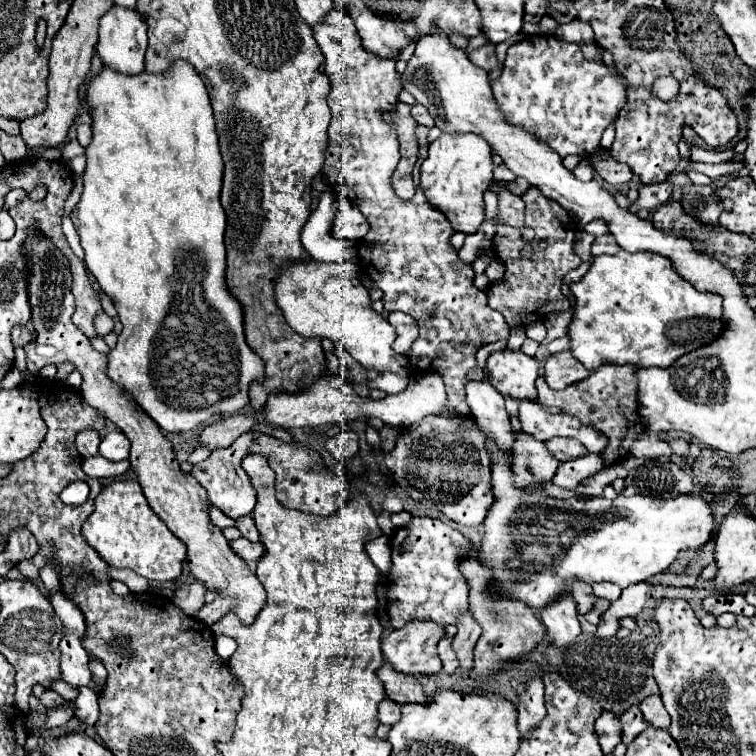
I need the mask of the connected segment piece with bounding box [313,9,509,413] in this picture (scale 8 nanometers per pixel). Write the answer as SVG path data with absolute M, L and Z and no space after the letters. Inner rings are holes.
M333 9L323 25L317 25L313 29L315 41L321 47L325 55L325 75L331 81L331 93L327 97L329 109L331 109L331 125L329 125L329 145L325 153L325 167L323 175L327 177L331 189L337 193L337 197L351 201L351 205L357 205L361 213L369 219L369 233L363 237L363 241L357 243L359 251L359 263L361 269L365 269L367 277L383 291L383 305L385 311L403 311L417 319L419 325L419 337L413 343L409 351L409 363L412 370L417 373L435 371L445 377L445 387L449 395L449 409L457 413L467 413L469 407L465 403L465 391L463 385L467 379L485 379L483 371L463 371L463 355L473 355L481 345L493 343L497 339L509 337L509 325L503 319L503 315L487 305L487 295L479 291L473 285L473 269L459 261L457 251L449 243L455 229L447 221L445 213L431 207L429 201L423 199L417 203L415 199L403 201L397 197L391 177L397 169L397 163L401 159L399 155L399 141L395 133L395 125L387 123L383 119L383 113L395 109L399 103L399 91L401 87L401 75L395 69L395 59L381 59L373 53L367 53L363 47L355 47L353 43L359 43L357 29L349 13ZM419 363L427 366L421 368Z

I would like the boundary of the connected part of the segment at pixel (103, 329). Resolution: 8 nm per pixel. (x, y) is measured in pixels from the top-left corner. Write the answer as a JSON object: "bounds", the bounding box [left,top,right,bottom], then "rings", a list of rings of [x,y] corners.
{"bounds":[95,313,113,337],"rings":[[[99,313],[99,315],[95,317],[95,329],[97,329],[97,333],[99,333],[101,337],[107,335],[107,333],[113,329],[113,319],[107,317],[105,313]]]}

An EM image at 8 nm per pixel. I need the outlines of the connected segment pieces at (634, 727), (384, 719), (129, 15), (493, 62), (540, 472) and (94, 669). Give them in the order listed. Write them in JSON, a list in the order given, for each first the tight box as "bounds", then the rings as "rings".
[{"bounds":[621,705,647,745],"rings":[[[633,705],[629,711],[625,711],[621,717],[621,725],[623,725],[623,735],[621,741],[627,745],[631,743],[643,729],[647,729],[647,721],[643,721],[643,713],[639,709],[639,705]]]},{"bounds":[379,697,401,725],"rings":[[[385,697],[379,703],[379,721],[385,725],[395,725],[401,717],[401,707],[395,705],[395,701],[391,701],[389,697]]]},{"bounds":[97,7,147,75],"rings":[[[111,7],[101,17],[97,53],[103,67],[109,67],[123,75],[139,75],[145,71],[145,51],[147,51],[147,23],[139,11],[129,11],[123,7]]]},{"bounds":[469,43,499,73],"rings":[[[491,43],[483,45],[483,47],[477,49],[477,51],[471,51],[471,53],[469,53],[469,59],[475,61],[475,65],[483,67],[487,73],[491,73],[491,71],[495,71],[495,69],[499,67],[497,53],[495,53],[495,45],[491,45]]]},{"bounds":[513,431,559,485],"rings":[[[515,431],[513,444],[513,470],[517,485],[533,485],[535,481],[545,483],[551,481],[551,477],[557,471],[559,461],[547,453],[545,443],[535,441],[529,437],[529,433]]]},{"bounds":[89,659,107,687],"rings":[[[91,659],[91,661],[89,661],[89,671],[91,671],[91,675],[93,675],[93,683],[95,683],[97,687],[103,687],[103,685],[105,685],[105,679],[107,679],[105,667],[99,665],[99,661]]]}]

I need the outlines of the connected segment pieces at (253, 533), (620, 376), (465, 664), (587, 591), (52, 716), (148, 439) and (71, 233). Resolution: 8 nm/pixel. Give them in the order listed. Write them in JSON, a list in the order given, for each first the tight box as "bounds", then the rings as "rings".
[{"bounds":[235,515,259,543],"rings":[[[251,515],[239,517],[235,523],[237,523],[235,527],[241,531],[241,535],[243,535],[245,539],[249,539],[249,541],[253,541],[253,543],[259,539],[259,533],[257,533],[257,529],[255,529],[255,523],[253,523],[253,517],[251,517]]]},{"bounds":[537,365,643,461],"rings":[[[601,365],[591,373],[589,379],[583,379],[579,383],[569,385],[567,389],[555,391],[551,389],[543,377],[537,379],[537,403],[543,407],[561,407],[565,413],[575,415],[583,425],[589,425],[603,435],[609,437],[609,445],[605,449],[607,461],[623,459],[629,453],[631,443],[635,441],[637,433],[643,431],[643,423],[637,415],[635,407],[635,367],[633,365]]]},{"bounds":[453,611,481,671],"rings":[[[467,611],[457,619],[457,635],[453,637],[453,651],[457,653],[459,659],[459,669],[461,671],[471,671],[473,669],[473,647],[477,639],[481,637],[481,627],[473,619],[473,615]]]},{"bounds":[573,583,597,613],"rings":[[[577,583],[573,587],[573,599],[577,601],[577,607],[579,607],[579,613],[587,613],[595,603],[597,603],[597,597],[593,593],[593,589],[589,585],[583,585],[583,583]]]},{"bounds":[43,702,74,730],"rings":[[[65,702],[58,708],[49,710],[47,714],[47,723],[43,726],[43,730],[49,730],[63,726],[74,715],[74,704]]]},{"bounds":[21,225,265,625],"rings":[[[35,225],[29,227],[29,235],[21,245],[21,257],[27,269],[27,289],[29,289],[29,305],[31,305],[31,321],[35,327],[35,341],[25,345],[27,353],[27,369],[31,373],[39,373],[45,365],[71,363],[81,375],[81,393],[83,399],[99,409],[109,421],[113,421],[119,429],[123,429],[125,437],[131,441],[131,469],[139,477],[139,485],[151,505],[151,509],[167,523],[167,527],[187,545],[187,565],[195,579],[203,581],[207,589],[219,589],[221,597],[213,603],[205,604],[197,619],[207,625],[217,623],[227,611],[237,611],[243,623],[253,623],[261,607],[265,605],[265,589],[259,579],[249,571],[247,563],[235,555],[229,547],[229,541],[223,537],[221,529],[215,527],[209,519],[209,501],[205,489],[197,479],[185,475],[179,467],[179,461],[173,453],[171,443],[161,435],[159,425],[135,405],[135,399],[127,395],[121,385],[115,385],[111,377],[107,377],[107,357],[93,349],[91,339],[73,325],[71,317],[75,313],[75,297],[71,293],[71,269],[65,255],[53,245],[49,237],[45,237]]]},{"bounds":[63,215,83,259],"rings":[[[65,215],[65,217],[63,217],[63,233],[65,233],[71,249],[83,259],[83,249],[81,249],[81,245],[79,245],[79,233],[77,233],[73,221],[71,221],[71,215]]]}]

